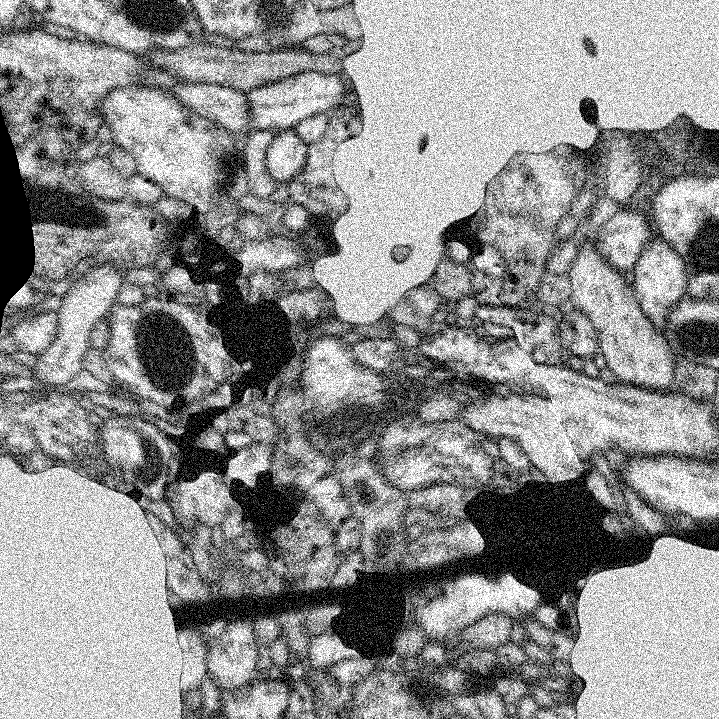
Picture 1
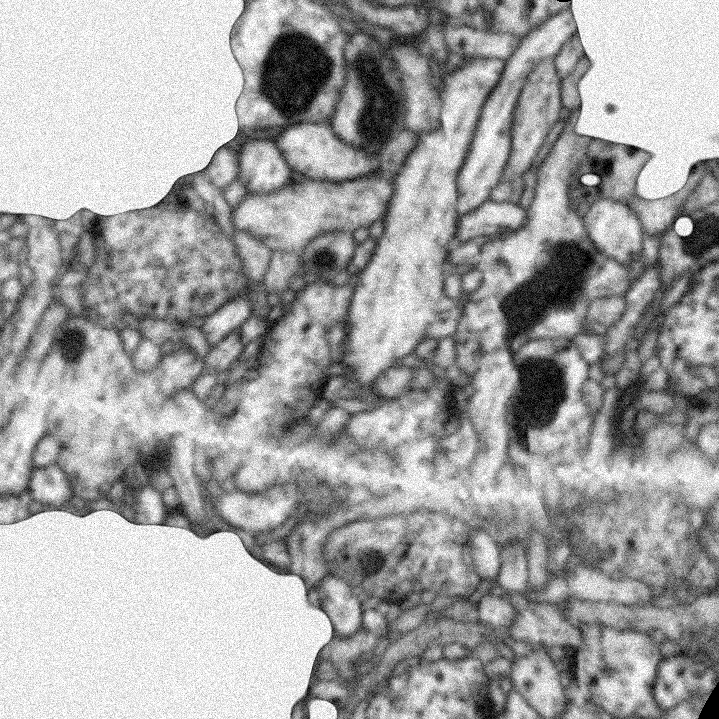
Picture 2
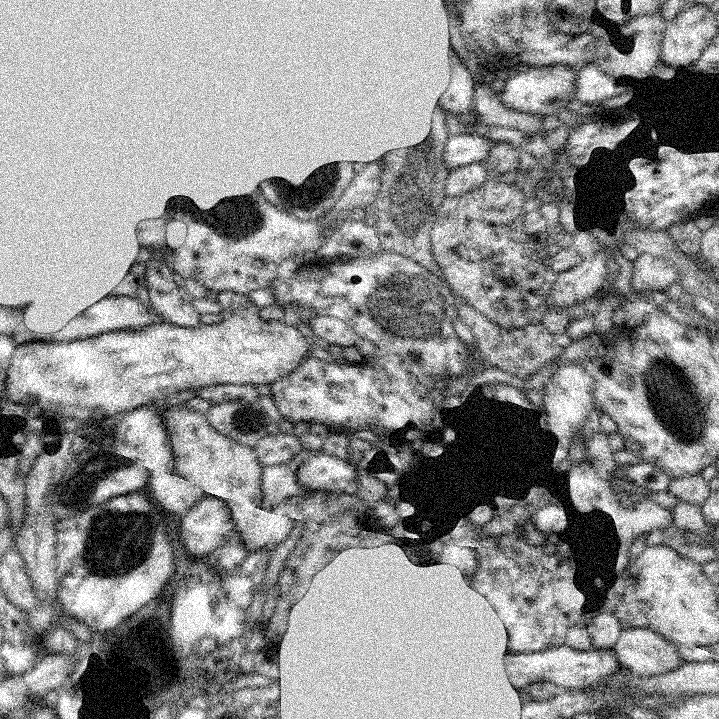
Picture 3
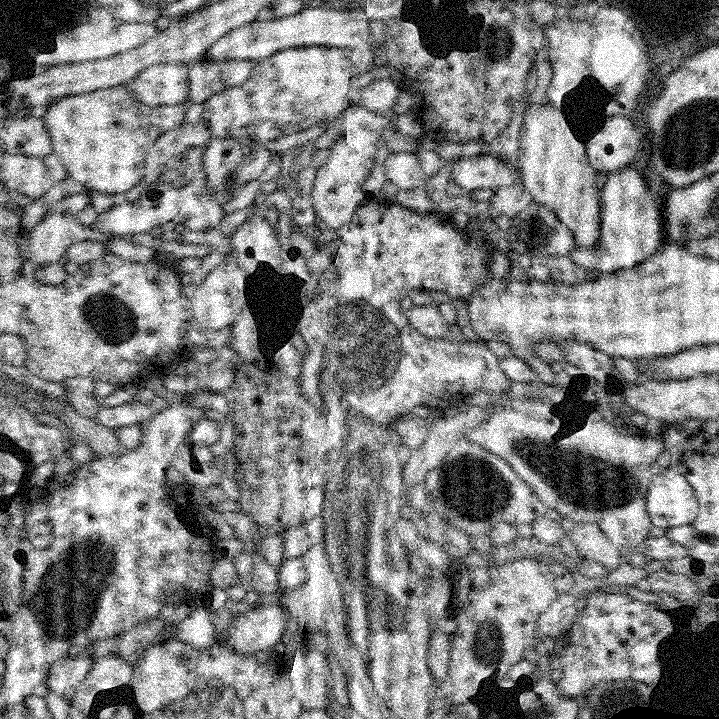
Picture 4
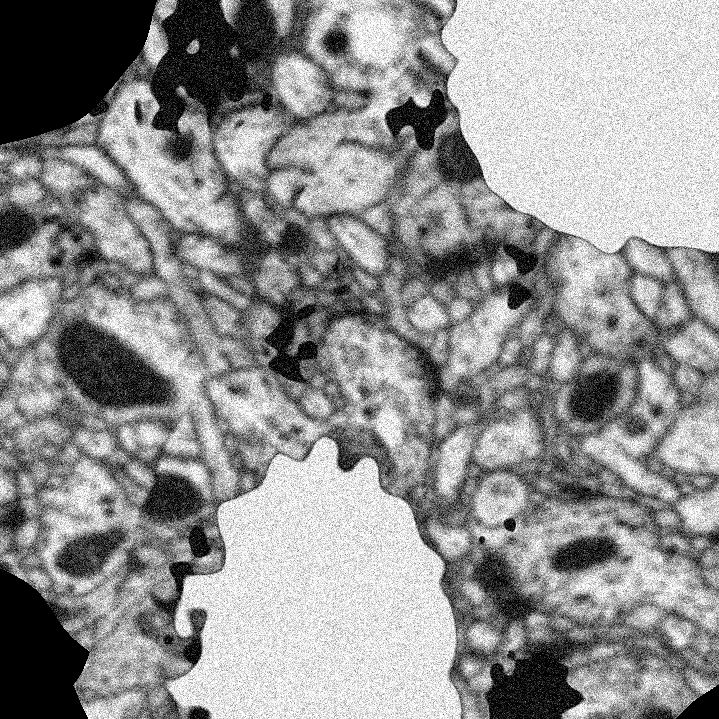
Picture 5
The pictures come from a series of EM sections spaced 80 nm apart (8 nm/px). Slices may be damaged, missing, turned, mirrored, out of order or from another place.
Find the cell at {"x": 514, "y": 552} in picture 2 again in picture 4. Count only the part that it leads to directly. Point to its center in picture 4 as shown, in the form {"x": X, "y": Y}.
{"x": 291, "y": 574}

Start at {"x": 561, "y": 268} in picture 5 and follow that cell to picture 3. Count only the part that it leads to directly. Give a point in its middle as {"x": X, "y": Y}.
{"x": 523, "y": 602}

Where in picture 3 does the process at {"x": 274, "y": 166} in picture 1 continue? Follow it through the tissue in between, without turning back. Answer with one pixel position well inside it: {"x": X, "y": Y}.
{"x": 603, "y": 630}

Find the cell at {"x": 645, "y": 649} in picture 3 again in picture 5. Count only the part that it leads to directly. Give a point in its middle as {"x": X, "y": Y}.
{"x": 694, "y": 344}

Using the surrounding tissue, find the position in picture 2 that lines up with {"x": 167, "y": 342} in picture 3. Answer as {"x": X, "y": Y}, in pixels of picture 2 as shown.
{"x": 440, "y": 230}

